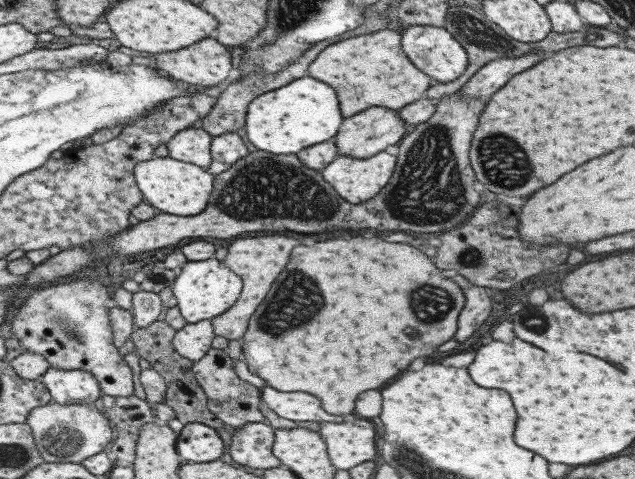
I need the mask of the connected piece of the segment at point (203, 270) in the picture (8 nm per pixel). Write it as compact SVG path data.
M210 258L210 260L186 261L181 266L180 274L174 276L170 288L182 318L192 324L210 320L228 310L240 296L240 284L238 275L234 274L224 262Z

